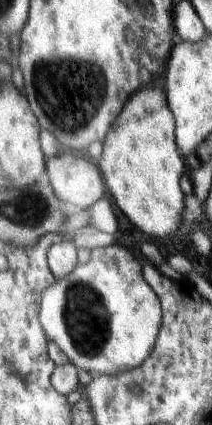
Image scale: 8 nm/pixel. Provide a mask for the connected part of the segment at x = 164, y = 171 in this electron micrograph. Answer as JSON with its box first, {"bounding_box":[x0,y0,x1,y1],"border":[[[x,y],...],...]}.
{"bounding_box":[96,79,184,238],"border":[[[161,79],[157,81],[150,83],[150,87],[142,87],[142,91],[138,91],[130,103],[125,103],[126,111],[121,111],[122,119],[118,119],[118,123],[114,123],[114,131],[106,135],[96,166],[102,171],[106,187],[109,187],[116,205],[131,223],[154,238],[164,238],[172,235],[180,223],[184,207],[180,175],[184,173],[184,161],[180,157],[179,147],[174,143],[174,116],[167,104],[164,83]]]}

